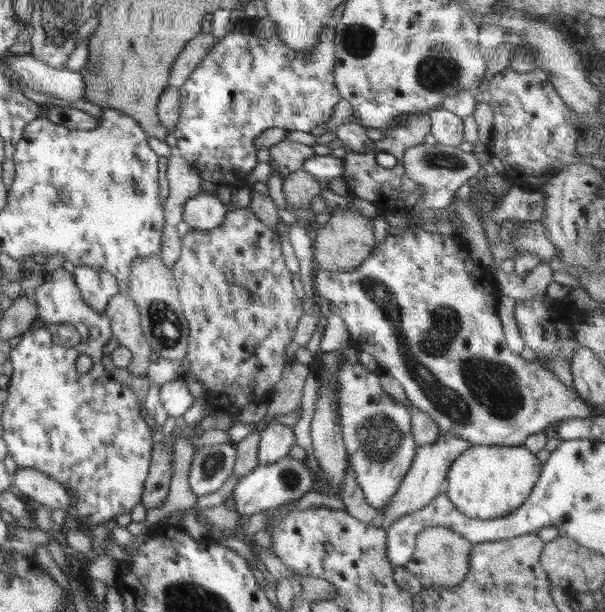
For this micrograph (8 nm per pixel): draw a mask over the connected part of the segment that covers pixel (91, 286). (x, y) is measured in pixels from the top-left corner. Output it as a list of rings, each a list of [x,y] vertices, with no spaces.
[[[76,267],[74,281],[81,298],[93,311],[105,311],[107,304],[119,292],[114,275],[103,267]]]

